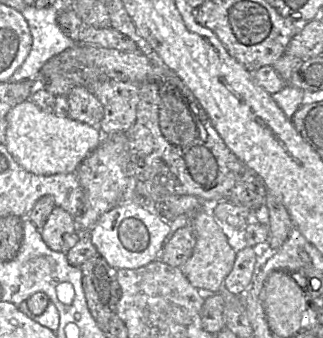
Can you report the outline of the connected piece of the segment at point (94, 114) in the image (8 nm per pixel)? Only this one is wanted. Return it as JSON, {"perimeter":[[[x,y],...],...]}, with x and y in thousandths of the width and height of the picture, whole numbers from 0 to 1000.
{"perimeter":[[[226,254],[204,287],[214,305],[214,349],[303,376],[319,352],[322,322],[294,281],[266,257]]]}

